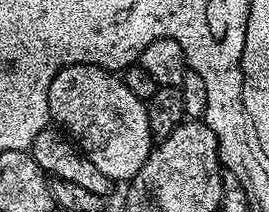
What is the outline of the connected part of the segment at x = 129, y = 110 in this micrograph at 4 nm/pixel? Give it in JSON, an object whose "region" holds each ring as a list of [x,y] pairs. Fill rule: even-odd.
{"region":[[[84,63],[61,69],[49,85],[49,109],[51,119],[112,181],[131,180],[151,155],[147,103],[135,97],[118,74]]]}

